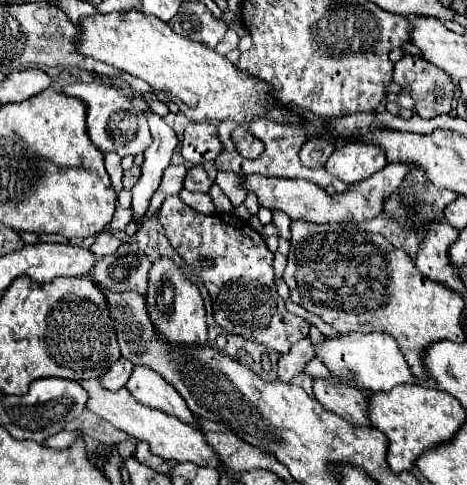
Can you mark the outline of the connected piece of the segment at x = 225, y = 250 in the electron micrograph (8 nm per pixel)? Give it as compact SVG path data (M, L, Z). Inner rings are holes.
M179 195L163 201L159 219L175 251L207 287L213 301L215 321L227 333L259 341L269 351L279 351L279 355L285 355L295 339L303 339L309 333L309 323L289 313L283 299L277 295L273 281L273 253L249 221L239 219L235 213L197 213L185 205ZM205 259L209 259L211 265L203 265Z

